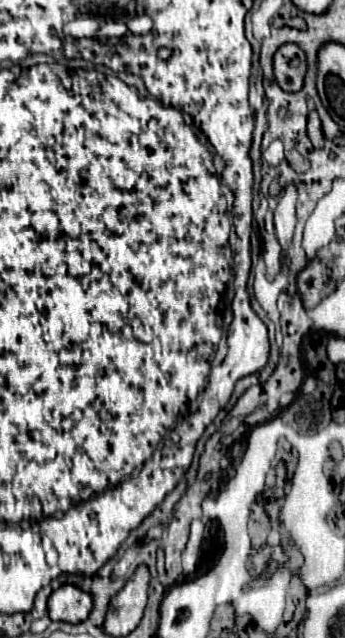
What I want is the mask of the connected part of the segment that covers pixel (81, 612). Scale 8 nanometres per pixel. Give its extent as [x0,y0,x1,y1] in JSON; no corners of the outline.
[49,584,93,622]

